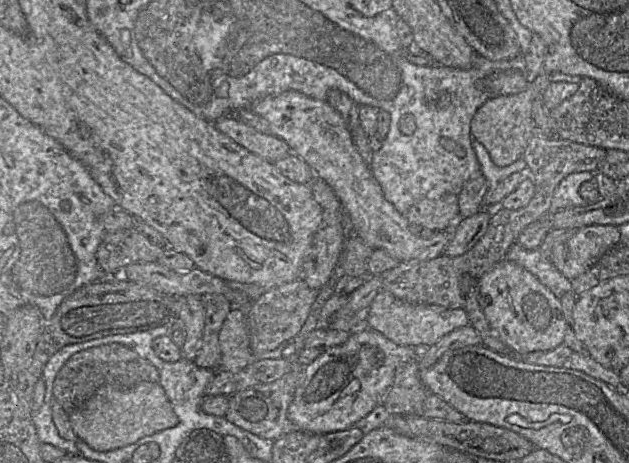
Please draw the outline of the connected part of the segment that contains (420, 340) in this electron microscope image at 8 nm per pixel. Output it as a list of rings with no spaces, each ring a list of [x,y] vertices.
[[[381,290],[365,312],[365,327],[375,330],[394,343],[414,348],[430,347],[446,334],[469,325],[465,309],[446,309],[442,306],[411,304]]]

